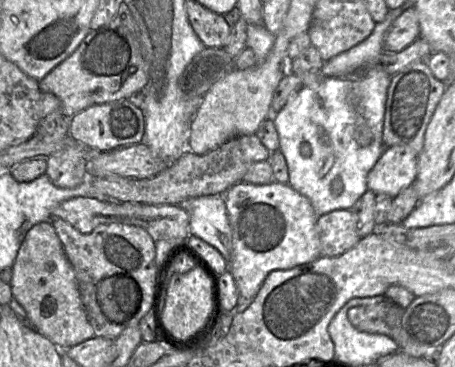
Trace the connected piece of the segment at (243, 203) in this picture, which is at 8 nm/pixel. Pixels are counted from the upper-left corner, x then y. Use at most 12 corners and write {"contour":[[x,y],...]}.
{"contour":[[289,184],[224,194],[245,310],[274,270],[321,256],[318,214]]}

